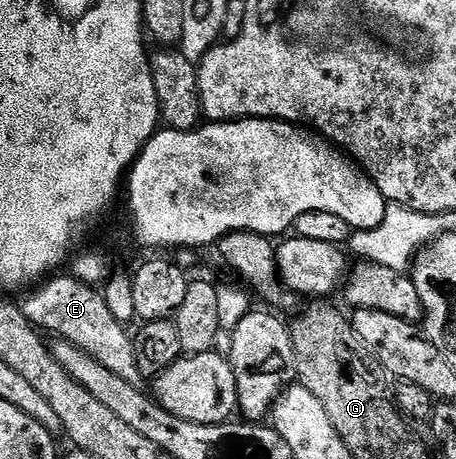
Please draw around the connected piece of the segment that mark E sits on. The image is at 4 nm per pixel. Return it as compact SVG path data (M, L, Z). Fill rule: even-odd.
M62 275L45 280L26 295L28 297L20 305L22 313L36 329L68 340L97 358L99 363L118 377L139 384L142 374L139 371L133 336L128 335L123 325L117 321L107 301L96 291L98 289L95 286L72 275L58 276Z

